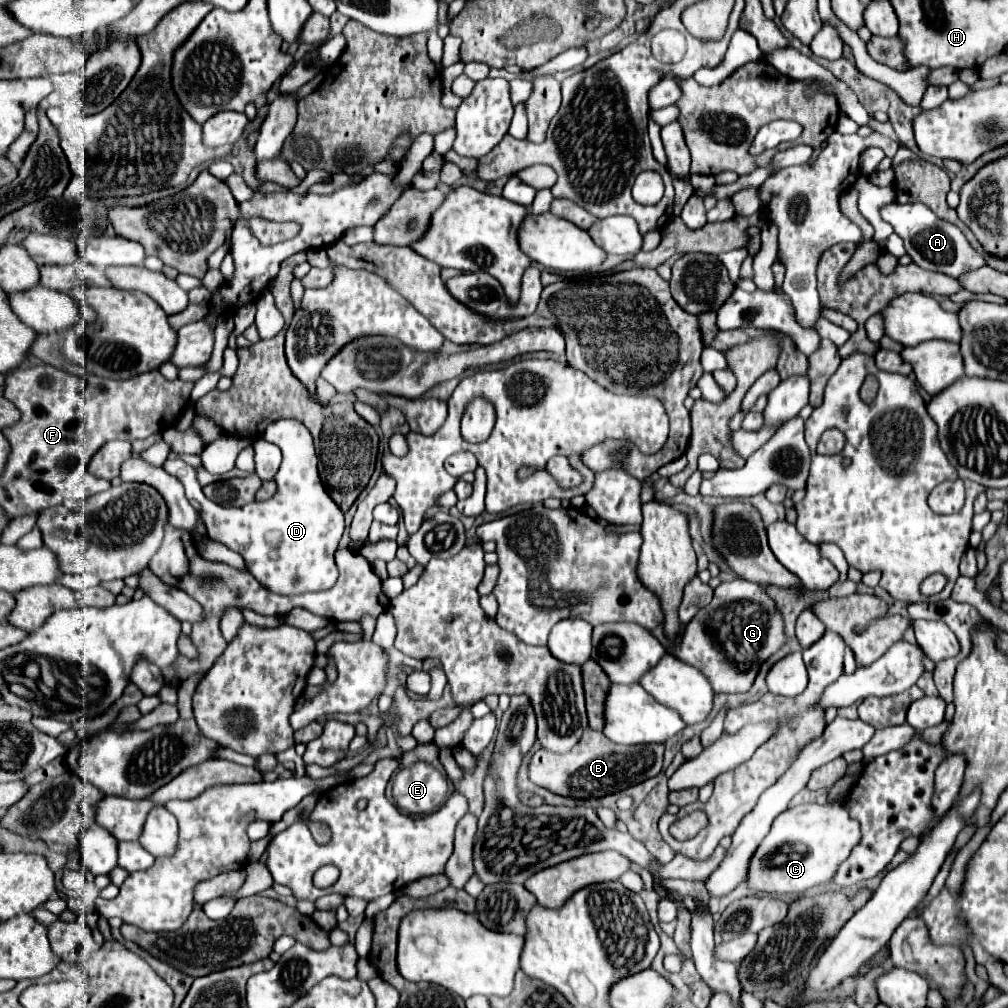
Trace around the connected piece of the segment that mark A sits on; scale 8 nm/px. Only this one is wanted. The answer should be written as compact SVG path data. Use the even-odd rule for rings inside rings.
M891 202L891 204L885 204L879 210L879 214L885 222L889 222L893 226L895 234L899 234L903 238L907 254L913 258L913 262L925 270L943 272L947 276L959 278L965 272L971 272L971 270L985 264L983 256L979 256L979 252L975 252L971 248L971 244L967 242L963 232L955 224L937 218L925 204Z

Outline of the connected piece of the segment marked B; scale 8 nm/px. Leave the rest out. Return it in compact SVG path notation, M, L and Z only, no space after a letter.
M587 728L579 740L579 744L563 754L553 756L553 752L537 750L529 762L529 780L541 788L547 788L553 794L569 796L577 800L603 798L607 794L621 792L631 786L633 780L643 782L661 772L663 766L663 746L661 744L641 744L641 746L619 746L607 740L605 734Z

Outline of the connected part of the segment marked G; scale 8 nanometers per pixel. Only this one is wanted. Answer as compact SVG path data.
M735 578L715 588L711 604L701 608L683 630L681 640L671 644L671 654L703 670L715 692L735 694L751 690L761 664L785 642L785 622L769 592L755 582Z

